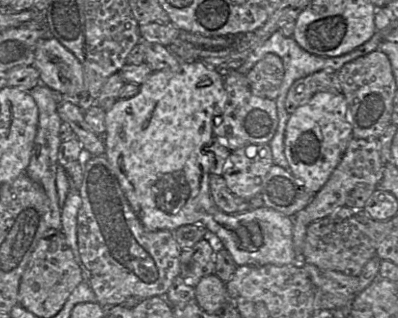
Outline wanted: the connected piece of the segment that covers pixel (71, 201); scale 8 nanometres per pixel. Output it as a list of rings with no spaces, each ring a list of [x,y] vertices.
[[[70,188],[61,210],[61,232],[64,233],[67,244],[71,248],[74,259],[80,268],[82,282],[86,283],[90,279],[90,272],[81,260],[77,240],[77,216],[80,206],[81,197],[79,191]]]

